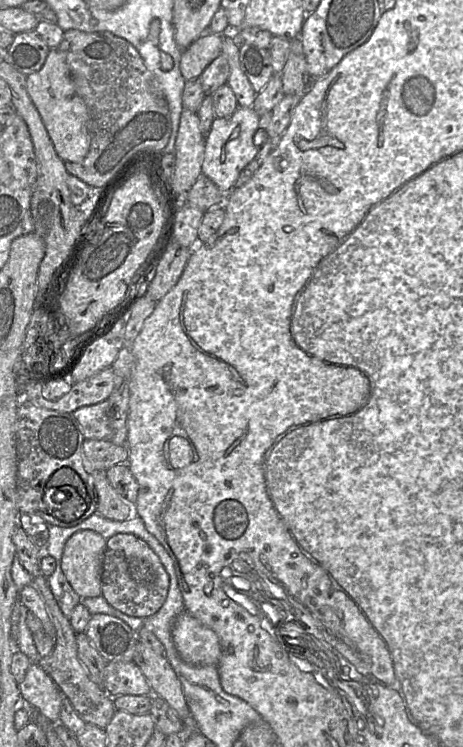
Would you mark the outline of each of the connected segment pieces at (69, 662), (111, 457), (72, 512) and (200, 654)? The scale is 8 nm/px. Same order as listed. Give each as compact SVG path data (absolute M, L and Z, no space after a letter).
M40 573L33 577L32 584L43 599L49 618L55 627L54 648L49 656L39 659L38 665L55 682L62 694L69 699L85 724L90 723L105 730L117 711L113 698L103 687L91 680L85 667L80 662L77 653L76 633L72 629L69 619L61 612L49 588L47 578Z
M84 439L82 452L90 471L107 471L128 460L126 446L116 445L110 440Z
M69 485L46 487L42 499L47 513L64 522L78 519L89 507Z
M187 611L176 618L172 639L186 663L196 666L218 665L222 653L218 636Z

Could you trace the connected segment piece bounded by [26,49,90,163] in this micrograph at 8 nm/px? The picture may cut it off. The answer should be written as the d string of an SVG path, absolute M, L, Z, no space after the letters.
M51 49L42 68L26 76L27 92L63 162L82 162L90 148L88 109L77 94L65 56Z

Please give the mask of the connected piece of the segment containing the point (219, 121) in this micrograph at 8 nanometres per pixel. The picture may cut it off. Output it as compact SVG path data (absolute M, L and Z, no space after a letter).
M238 107L231 117L215 117L209 133L205 136L202 174L212 180L223 194L232 191L241 171L257 155L258 147L254 144L254 136L259 128L259 121L260 116L252 107Z

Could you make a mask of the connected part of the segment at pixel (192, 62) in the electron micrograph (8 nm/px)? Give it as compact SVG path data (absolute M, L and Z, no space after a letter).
M205 32L182 51L180 71L186 81L200 77L206 67L222 54L223 34Z

